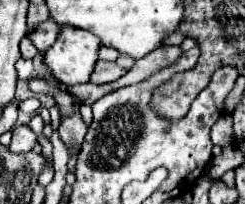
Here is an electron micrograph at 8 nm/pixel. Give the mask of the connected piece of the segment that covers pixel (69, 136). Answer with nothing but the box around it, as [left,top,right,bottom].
[59,98,87,144]

